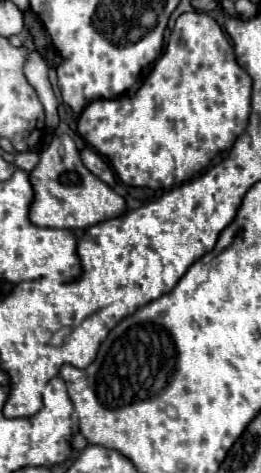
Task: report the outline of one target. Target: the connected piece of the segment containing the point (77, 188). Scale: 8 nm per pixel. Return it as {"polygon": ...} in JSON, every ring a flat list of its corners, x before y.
{"polygon":[[55,135,49,147,41,153,39,163,29,173,29,183,33,187,33,201,29,205,29,221,37,227,53,227,53,229,85,229,105,221,107,217,117,217,125,211,125,199,117,195,107,183,99,181,81,161,79,151,69,135]]}

